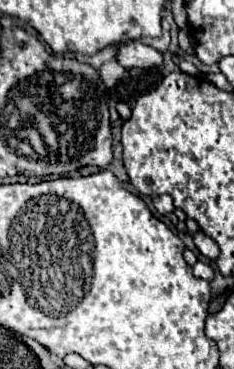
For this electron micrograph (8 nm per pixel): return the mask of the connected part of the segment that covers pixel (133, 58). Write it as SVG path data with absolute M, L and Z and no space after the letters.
M126 42L118 46L116 60L122 68L150 68L162 64L162 54L142 42Z

